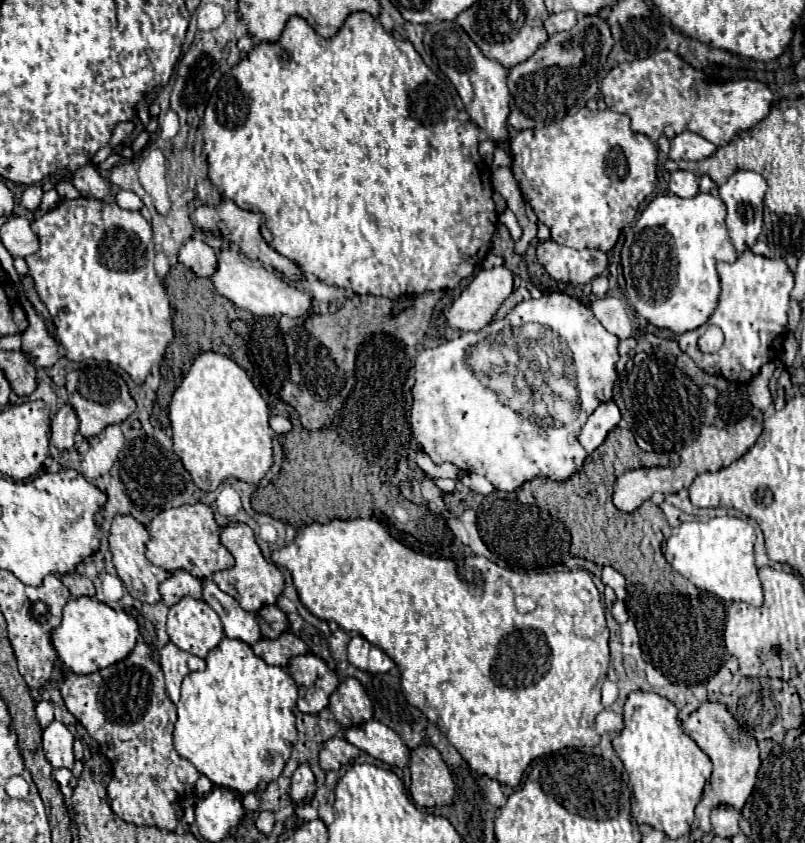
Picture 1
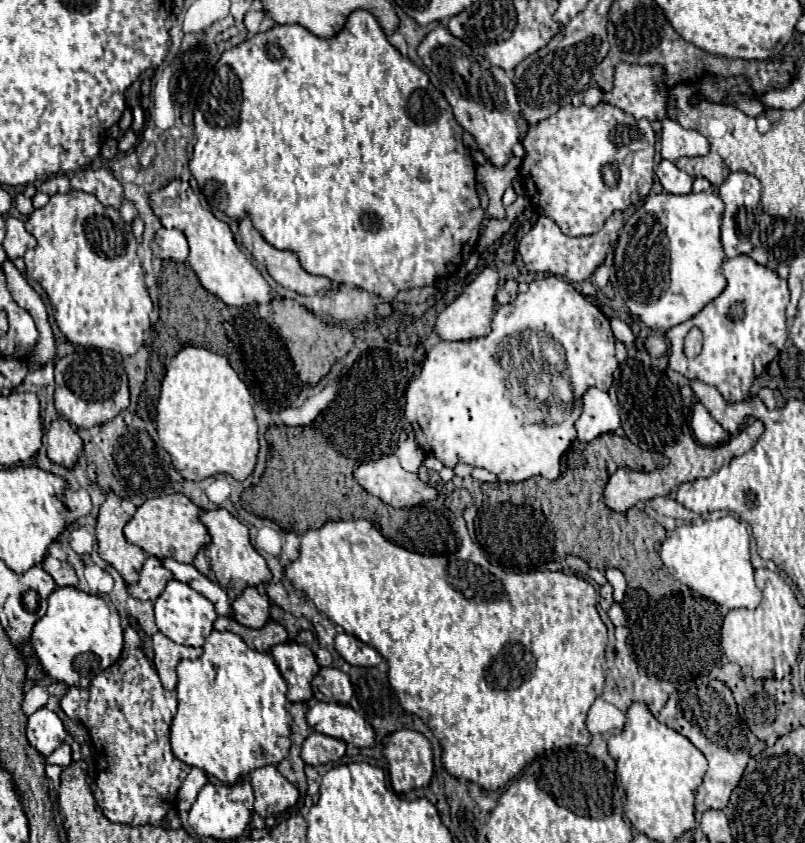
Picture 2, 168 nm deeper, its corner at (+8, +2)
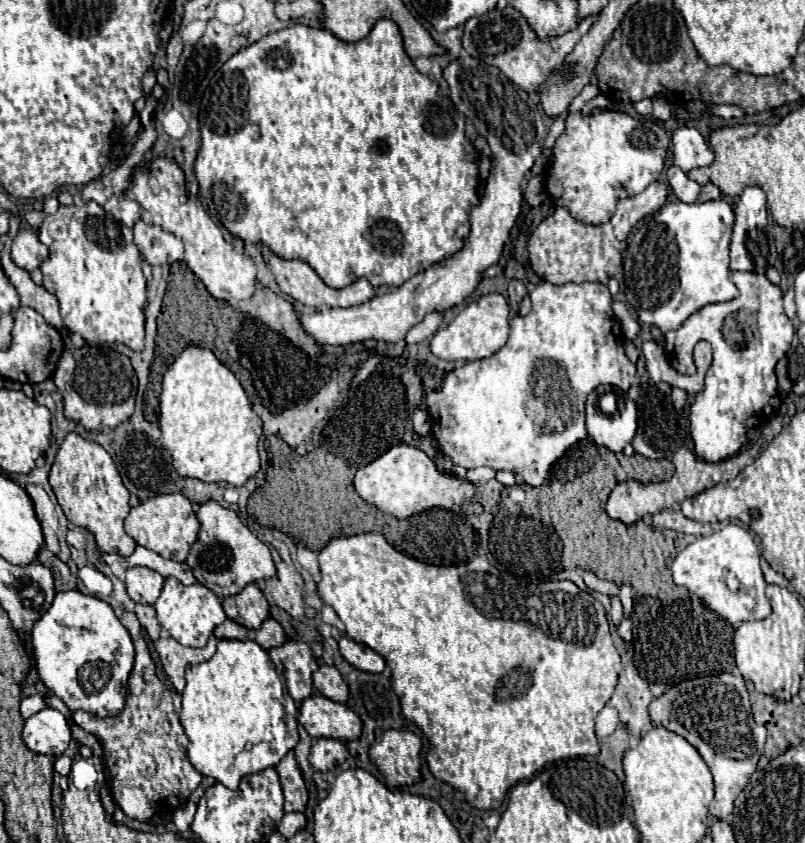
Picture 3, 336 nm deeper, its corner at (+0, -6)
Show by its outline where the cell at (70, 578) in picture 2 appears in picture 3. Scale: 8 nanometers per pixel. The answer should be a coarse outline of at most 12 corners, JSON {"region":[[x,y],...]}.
{"region":[[46,547],[38,551],[38,561],[54,575],[56,591],[76,589],[76,577]]}

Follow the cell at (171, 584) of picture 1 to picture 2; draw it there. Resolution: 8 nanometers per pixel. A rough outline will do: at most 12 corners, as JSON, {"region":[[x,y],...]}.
{"region":[[148,557],[140,581],[128,593],[156,601],[174,575],[156,557]]}

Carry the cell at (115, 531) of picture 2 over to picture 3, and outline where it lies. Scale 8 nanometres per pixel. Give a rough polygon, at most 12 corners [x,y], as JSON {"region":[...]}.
{"region":[[66,435],[50,485],[102,551],[130,555],[130,511],[102,445]]}

